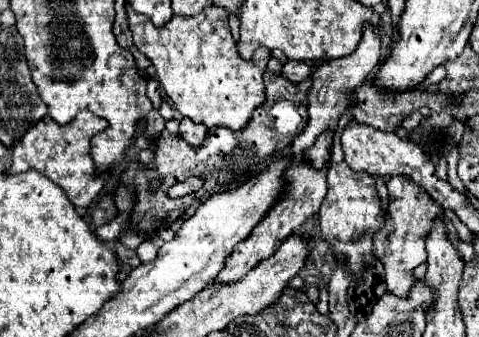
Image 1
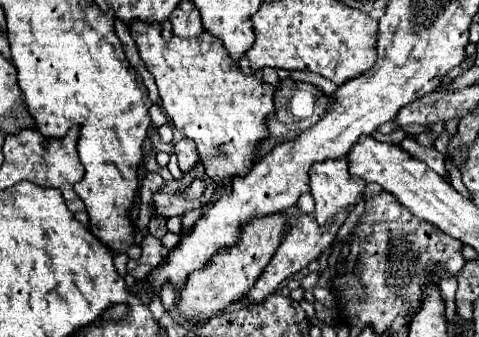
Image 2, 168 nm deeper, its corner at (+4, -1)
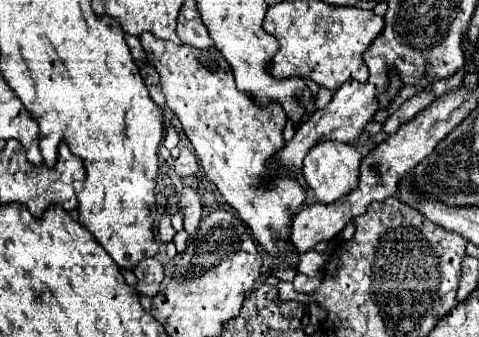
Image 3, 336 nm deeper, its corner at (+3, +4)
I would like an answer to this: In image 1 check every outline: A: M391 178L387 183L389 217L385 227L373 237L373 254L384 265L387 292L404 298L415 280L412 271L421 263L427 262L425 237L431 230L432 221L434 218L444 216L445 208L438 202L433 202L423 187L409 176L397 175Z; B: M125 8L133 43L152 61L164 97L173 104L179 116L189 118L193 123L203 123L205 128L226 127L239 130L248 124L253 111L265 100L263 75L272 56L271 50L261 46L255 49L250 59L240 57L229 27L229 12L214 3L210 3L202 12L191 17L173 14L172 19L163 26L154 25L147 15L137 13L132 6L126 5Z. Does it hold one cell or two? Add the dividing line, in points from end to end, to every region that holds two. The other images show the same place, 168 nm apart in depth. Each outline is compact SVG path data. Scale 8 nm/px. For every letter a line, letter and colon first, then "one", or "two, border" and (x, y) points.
A: one
B: one

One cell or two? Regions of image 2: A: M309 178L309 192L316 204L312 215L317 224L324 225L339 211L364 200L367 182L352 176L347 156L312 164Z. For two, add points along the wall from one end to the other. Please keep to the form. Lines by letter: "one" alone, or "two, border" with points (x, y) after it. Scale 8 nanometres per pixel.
A: one

